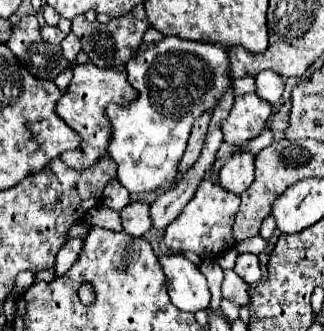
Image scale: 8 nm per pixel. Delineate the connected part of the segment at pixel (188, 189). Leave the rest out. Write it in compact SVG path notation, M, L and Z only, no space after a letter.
M224 95L222 103L218 103L216 111L212 113L210 129L208 129L208 135L206 135L206 145L204 145L198 161L182 175L182 179L178 181L178 185L174 185L166 193L160 193L156 197L156 201L152 203L150 211L152 211L152 221L154 221L156 229L164 231L180 215L182 207L192 199L196 187L204 179L204 173L212 169L212 165L216 161L216 151L218 151L218 147L222 143L220 125L224 123L224 119L228 117L230 107L232 107L232 103L228 101L228 97L230 95Z

